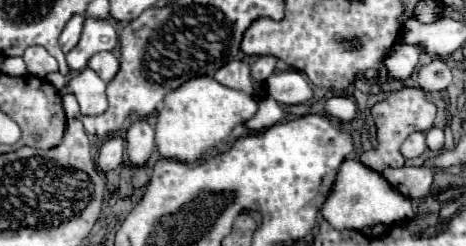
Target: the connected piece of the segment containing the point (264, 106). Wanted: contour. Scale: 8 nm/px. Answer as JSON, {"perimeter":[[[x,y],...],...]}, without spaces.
{"perimeter":[[[263,97],[259,101],[257,115],[247,121],[247,127],[253,131],[261,131],[261,129],[267,129],[267,127],[271,127],[277,121],[283,121],[287,117],[289,117],[289,111],[283,105],[279,105],[273,97]]]}

